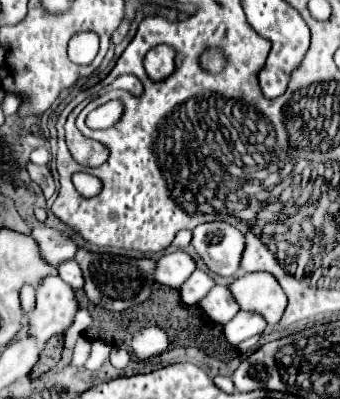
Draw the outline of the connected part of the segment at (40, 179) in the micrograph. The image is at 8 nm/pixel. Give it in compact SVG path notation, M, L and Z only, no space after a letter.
M27 161L27 173L29 173L29 177L35 183L41 185L45 197L51 197L53 195L53 175L51 175L51 171L47 167L37 167L31 161Z

